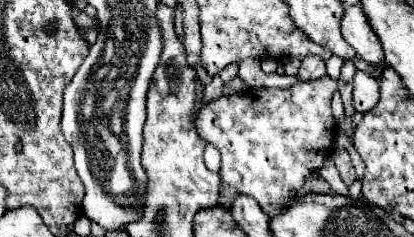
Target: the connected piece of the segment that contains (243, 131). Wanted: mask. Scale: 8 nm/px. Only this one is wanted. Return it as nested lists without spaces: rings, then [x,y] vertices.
[[[330,76],[300,82],[292,88],[252,88],[240,96],[220,96],[216,102],[204,106],[196,118],[196,130],[200,136],[214,144],[222,154],[222,206],[230,206],[236,194],[252,196],[260,208],[272,216],[272,212],[280,212],[280,208],[298,194],[304,186],[308,174],[318,170],[326,156],[332,152],[332,138],[334,138],[334,118],[330,112],[332,94],[338,90],[338,82]]]

